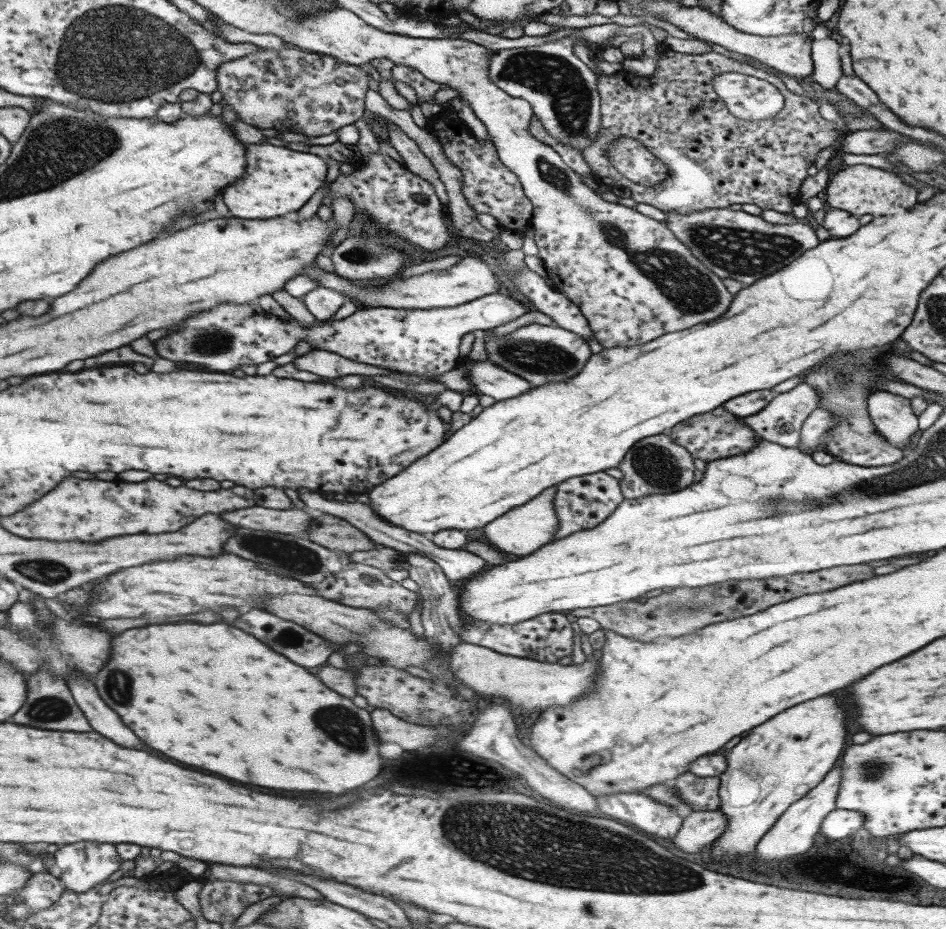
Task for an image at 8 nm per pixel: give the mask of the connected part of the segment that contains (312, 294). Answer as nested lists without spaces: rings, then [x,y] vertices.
[[[316,287],[302,297],[306,308],[318,321],[327,321],[338,312],[344,302],[350,300],[348,296],[334,292],[330,288]]]

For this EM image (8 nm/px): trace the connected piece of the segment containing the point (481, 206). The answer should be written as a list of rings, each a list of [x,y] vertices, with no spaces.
[[[446,103],[441,104],[442,115],[430,118],[429,132],[442,146],[444,156],[462,172],[461,193],[468,198],[468,204],[479,214],[490,214],[498,220],[500,228],[512,232],[527,232],[532,227],[533,204],[523,193],[520,179],[498,158],[492,139],[477,140],[462,119],[450,115]]]

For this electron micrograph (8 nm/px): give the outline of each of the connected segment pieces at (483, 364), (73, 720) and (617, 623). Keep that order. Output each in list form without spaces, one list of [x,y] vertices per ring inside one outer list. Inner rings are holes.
[[[466,356],[459,360],[460,365],[468,368],[468,379],[477,395],[488,395],[496,401],[509,400],[532,388],[524,378],[490,360],[474,361]]]
[[[40,668],[34,676],[30,676],[28,700],[24,702],[20,712],[16,716],[12,716],[10,722],[32,726],[32,728],[44,728],[44,730],[72,730],[72,732],[90,732],[92,730],[88,720],[84,718],[82,710],[72,700],[72,694],[68,690],[68,686],[64,684],[64,680],[60,680],[60,676],[54,676],[54,674],[50,674],[50,670],[44,670],[44,668]]]
[[[860,564],[860,566],[828,568],[828,570],[812,572],[812,574],[804,572],[804,574],[768,577],[767,579],[727,580],[707,587],[676,587],[673,588],[672,592],[664,592],[664,594],[648,598],[648,600],[624,601],[610,606],[594,606],[594,608],[580,607],[572,610],[571,613],[577,617],[597,620],[602,629],[612,630],[612,632],[628,638],[650,642],[656,636],[676,638],[682,634],[692,634],[694,630],[704,628],[704,626],[764,611],[772,605],[799,596],[840,588],[840,586],[852,584],[856,580],[866,580],[868,576],[874,576],[874,568],[868,564]],[[692,622],[696,622],[698,626],[686,626]]]

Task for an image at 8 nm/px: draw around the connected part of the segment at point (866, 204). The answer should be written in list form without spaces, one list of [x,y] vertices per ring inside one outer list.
[[[862,164],[841,167],[832,174],[827,185],[824,191],[826,207],[846,210],[858,217],[863,214],[872,214],[874,217],[890,216],[901,210],[914,208],[919,194],[912,184],[906,184],[896,172]]]

